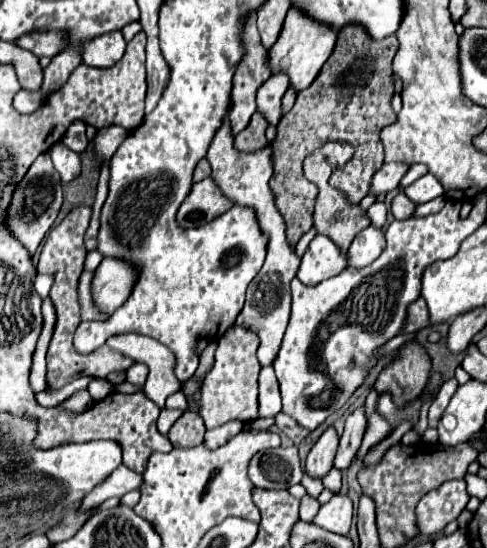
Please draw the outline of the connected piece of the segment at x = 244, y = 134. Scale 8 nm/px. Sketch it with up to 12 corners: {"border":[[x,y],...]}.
{"border":[[263,113],[235,137],[235,149],[253,151],[267,145],[269,127]]}

